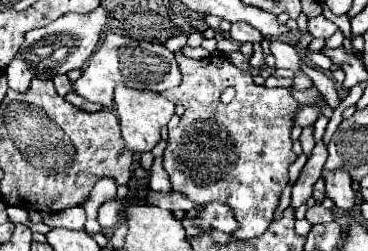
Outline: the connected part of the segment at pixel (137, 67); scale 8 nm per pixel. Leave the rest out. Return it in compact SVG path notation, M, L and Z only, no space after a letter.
M106 33L102 45L92 53L80 79L74 83L74 91L92 103L112 107L116 85L126 85L132 89L146 89L162 93L180 83L180 67L172 51L160 43L136 41L118 33Z

